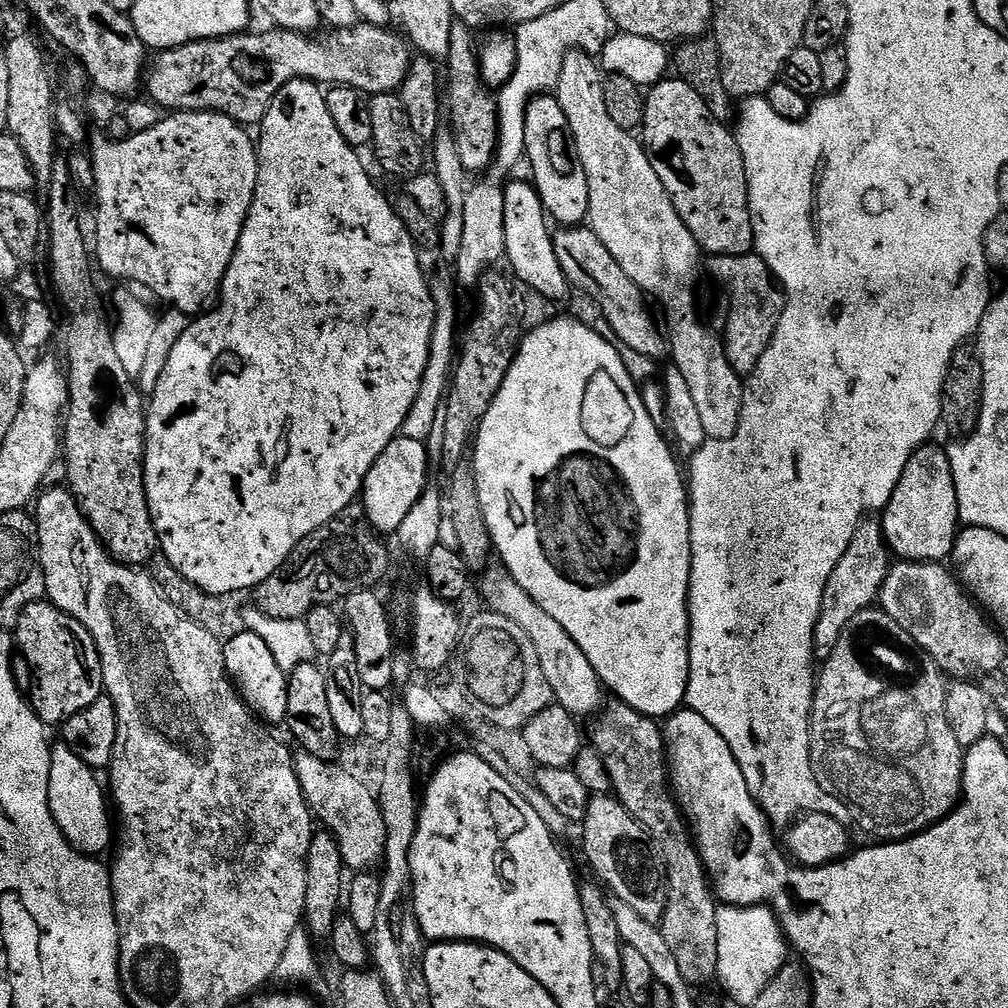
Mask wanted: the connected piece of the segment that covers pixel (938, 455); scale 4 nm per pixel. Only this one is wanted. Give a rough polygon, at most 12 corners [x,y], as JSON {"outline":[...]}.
{"outline":[[929,442],[882,509],[904,562],[944,562],[960,511],[943,447]]}

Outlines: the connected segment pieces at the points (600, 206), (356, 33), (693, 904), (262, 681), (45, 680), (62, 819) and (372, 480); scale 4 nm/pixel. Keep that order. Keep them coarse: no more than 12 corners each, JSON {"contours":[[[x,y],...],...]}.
{"contours":[[[566,54],[554,95],[590,190],[587,227],[664,311],[709,441],[742,380],[696,317],[700,243],[605,77]],[[379,24],[252,32],[166,48],[164,110],[256,126],[292,80],[371,98],[410,44]],[[605,703],[591,747],[662,857],[659,930],[686,983],[718,976],[718,900],[672,794],[664,733]],[[258,634],[227,637],[224,669],[265,725],[288,720],[288,676]],[[47,599],[14,640],[44,725],[105,695],[90,630]],[[69,744],[52,749],[48,801],[85,857],[114,840],[106,788]],[[403,434],[361,488],[373,529],[396,534],[429,483],[427,445]]]}

